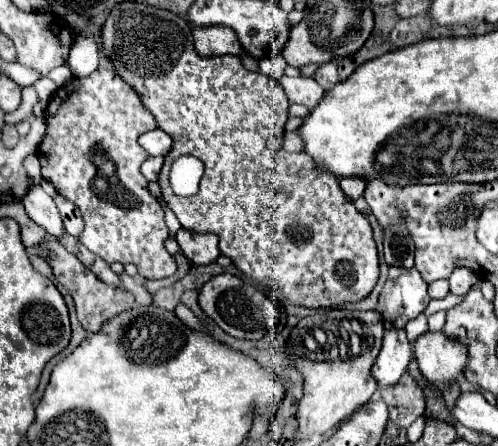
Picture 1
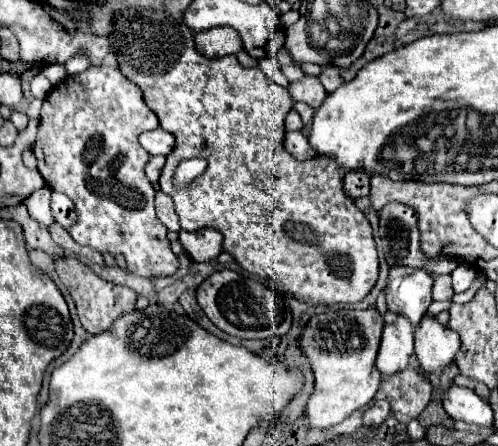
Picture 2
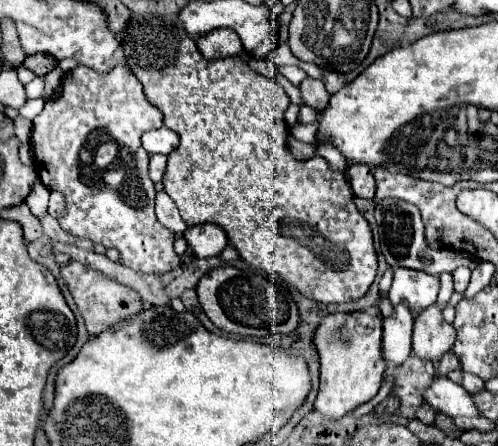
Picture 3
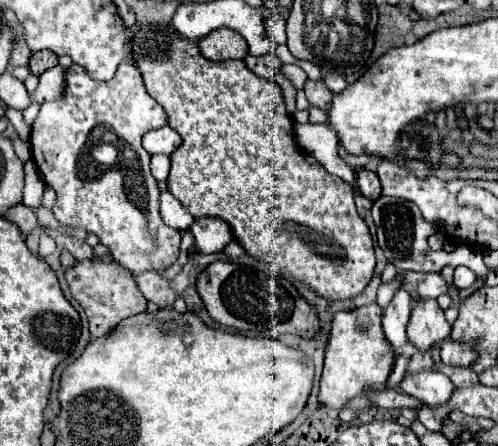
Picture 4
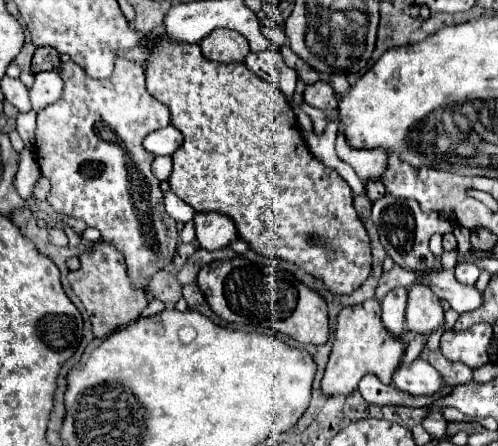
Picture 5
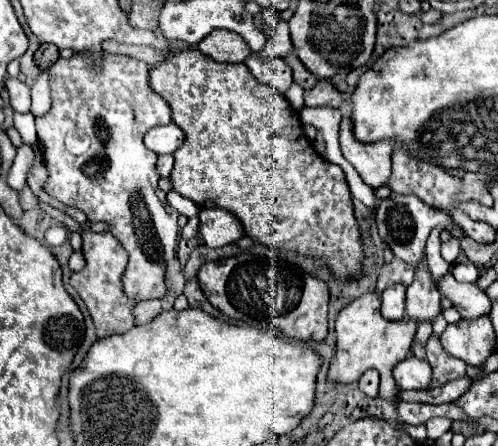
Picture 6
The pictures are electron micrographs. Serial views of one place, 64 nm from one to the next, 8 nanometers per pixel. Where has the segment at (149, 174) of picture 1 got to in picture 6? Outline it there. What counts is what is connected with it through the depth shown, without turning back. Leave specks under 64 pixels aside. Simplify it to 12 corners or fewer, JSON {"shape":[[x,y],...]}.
{"shape":[[172,154],[158,156],[160,176],[168,178],[174,166]]}

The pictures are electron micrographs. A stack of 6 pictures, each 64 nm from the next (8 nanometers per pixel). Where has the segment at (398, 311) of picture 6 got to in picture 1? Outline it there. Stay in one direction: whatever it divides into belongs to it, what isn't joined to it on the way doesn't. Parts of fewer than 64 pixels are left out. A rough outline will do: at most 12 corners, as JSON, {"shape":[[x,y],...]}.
{"shape":[[388,326],[372,366],[378,386],[396,384],[414,358],[406,330]]}

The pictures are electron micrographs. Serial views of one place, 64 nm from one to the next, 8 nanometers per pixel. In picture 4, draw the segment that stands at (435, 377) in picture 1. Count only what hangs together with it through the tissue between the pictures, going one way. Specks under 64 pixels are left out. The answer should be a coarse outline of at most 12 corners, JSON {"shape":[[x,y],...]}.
{"shape":[[434,298],[416,300],[408,338],[430,350],[450,336],[444,310]]}

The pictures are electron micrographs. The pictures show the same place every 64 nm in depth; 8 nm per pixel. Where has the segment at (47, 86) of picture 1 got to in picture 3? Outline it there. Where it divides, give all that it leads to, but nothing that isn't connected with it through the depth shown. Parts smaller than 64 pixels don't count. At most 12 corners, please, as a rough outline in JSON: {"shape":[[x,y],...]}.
{"shape":[[36,76],[25,86],[26,95],[41,98],[44,77]]}

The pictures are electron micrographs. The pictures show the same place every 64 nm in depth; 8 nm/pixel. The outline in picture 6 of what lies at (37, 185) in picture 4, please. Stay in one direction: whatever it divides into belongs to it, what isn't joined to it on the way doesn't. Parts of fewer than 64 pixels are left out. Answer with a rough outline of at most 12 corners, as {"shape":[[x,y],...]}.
{"shape":[[28,144],[16,148],[16,158],[8,170],[8,184],[20,192],[34,154]]}

